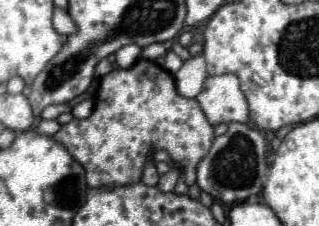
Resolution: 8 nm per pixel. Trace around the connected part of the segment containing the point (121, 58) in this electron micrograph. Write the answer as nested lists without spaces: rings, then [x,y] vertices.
[[[123,47],[123,51],[115,53],[115,61],[121,69],[127,69],[131,65],[135,65],[141,57],[141,49],[139,47]]]

